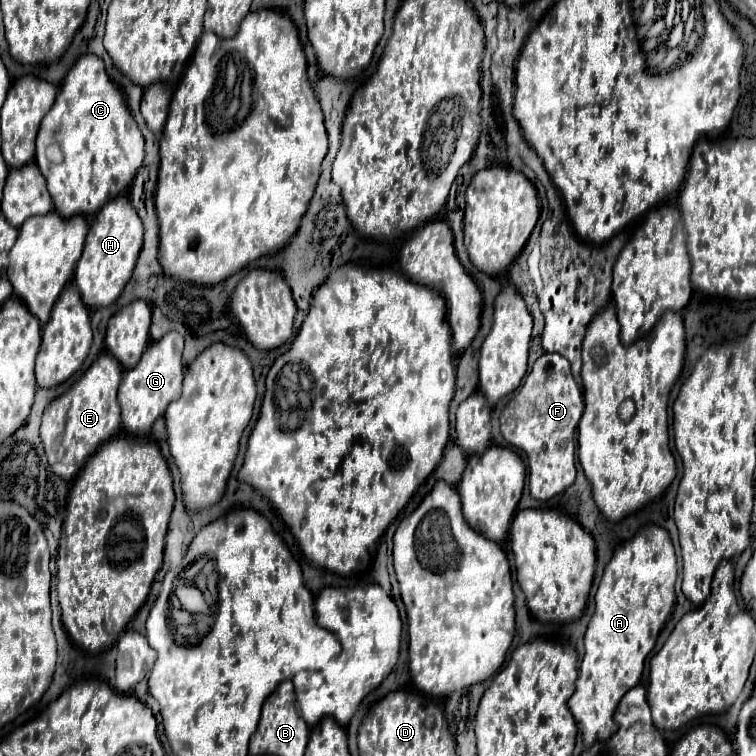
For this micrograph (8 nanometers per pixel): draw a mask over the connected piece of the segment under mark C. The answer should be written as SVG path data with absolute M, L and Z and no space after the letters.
M82 55L66 73L56 103L48 111L48 115L40 123L40 131L36 137L36 157L34 163L38 165L40 173L48 181L48 191L54 201L54 209L64 215L94 215L108 199L124 193L140 163L144 161L144 137L128 111L126 99L122 91L112 83L104 69L104 61L96 55Z

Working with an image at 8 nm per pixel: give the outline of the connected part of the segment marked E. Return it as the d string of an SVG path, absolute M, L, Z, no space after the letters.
M102 351L98 359L88 367L84 377L80 377L64 395L56 397L42 415L40 437L44 443L48 465L56 475L70 481L84 467L88 455L100 447L100 443L120 433L120 405L116 391L122 379L122 367L116 359Z

